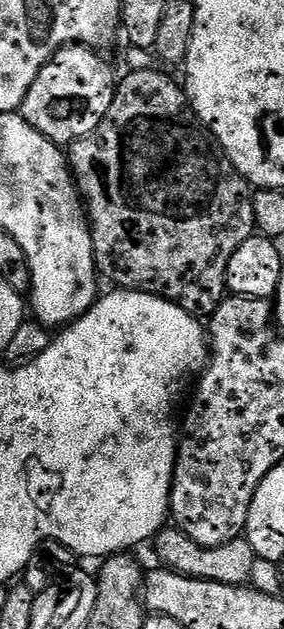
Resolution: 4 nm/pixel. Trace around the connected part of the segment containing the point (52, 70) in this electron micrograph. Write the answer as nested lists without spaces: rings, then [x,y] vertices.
[[[74,44],[61,48],[45,63],[35,78],[19,114],[25,123],[58,146],[89,136],[110,115],[115,89],[115,75],[100,51]]]

